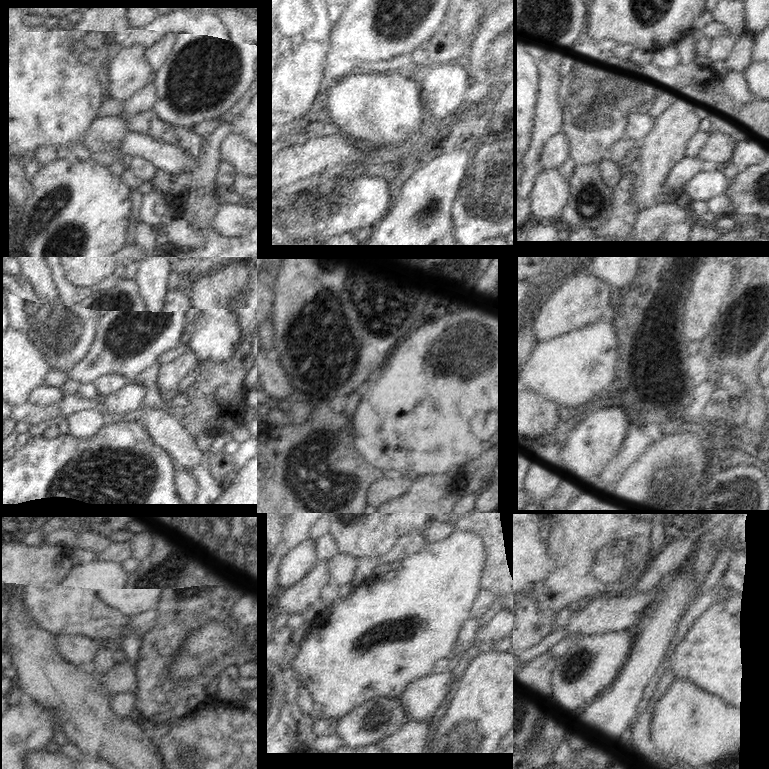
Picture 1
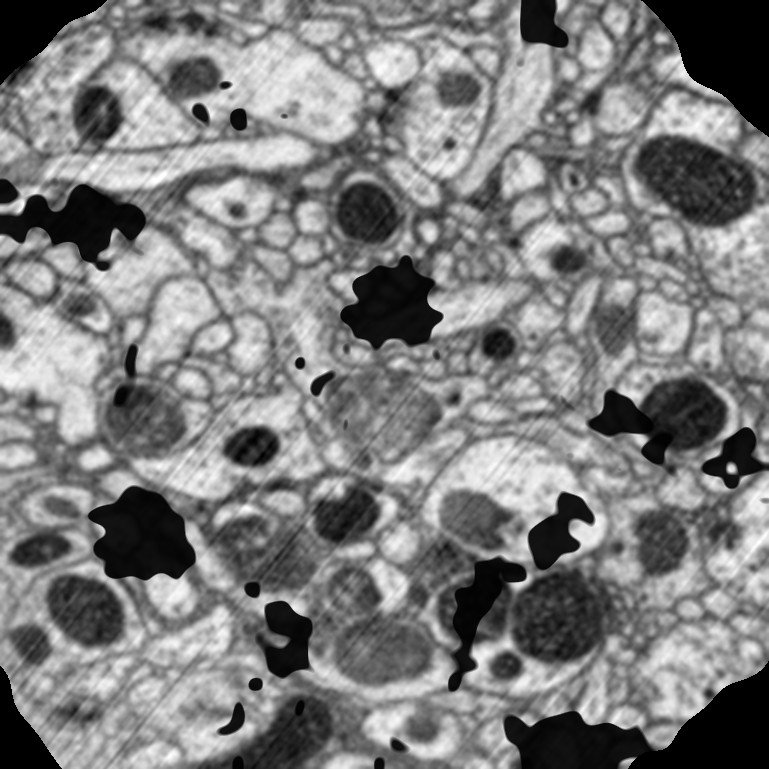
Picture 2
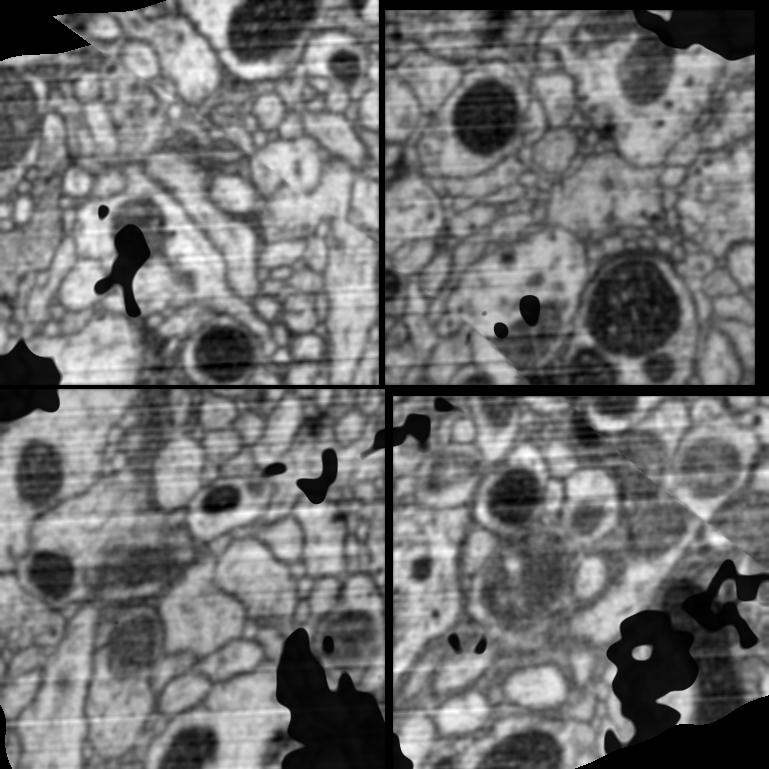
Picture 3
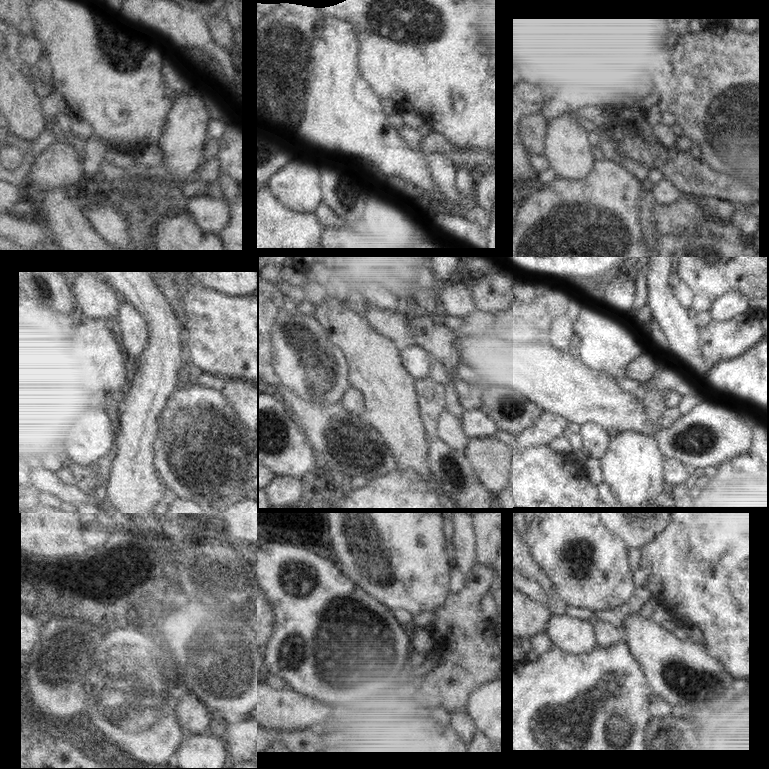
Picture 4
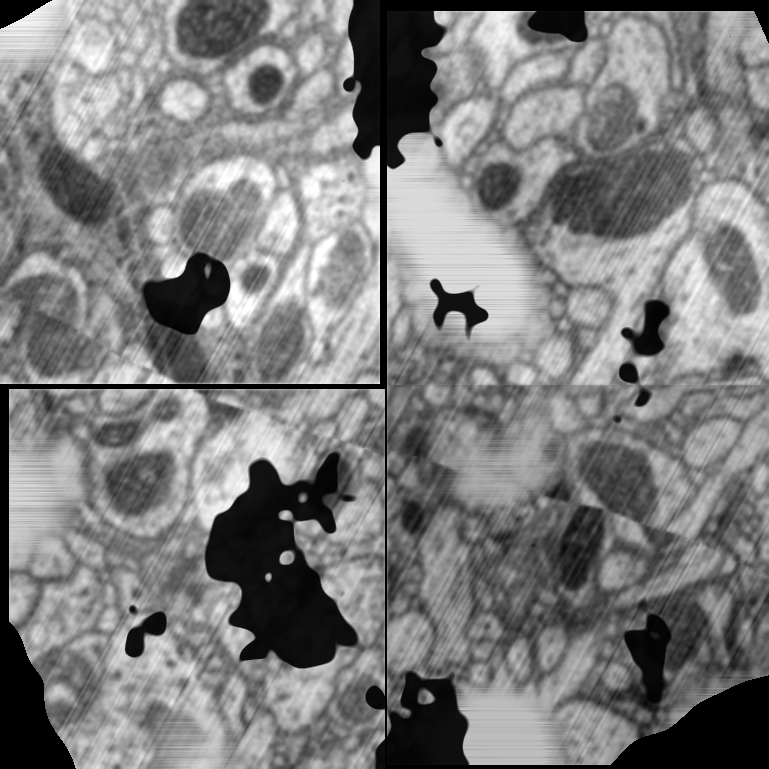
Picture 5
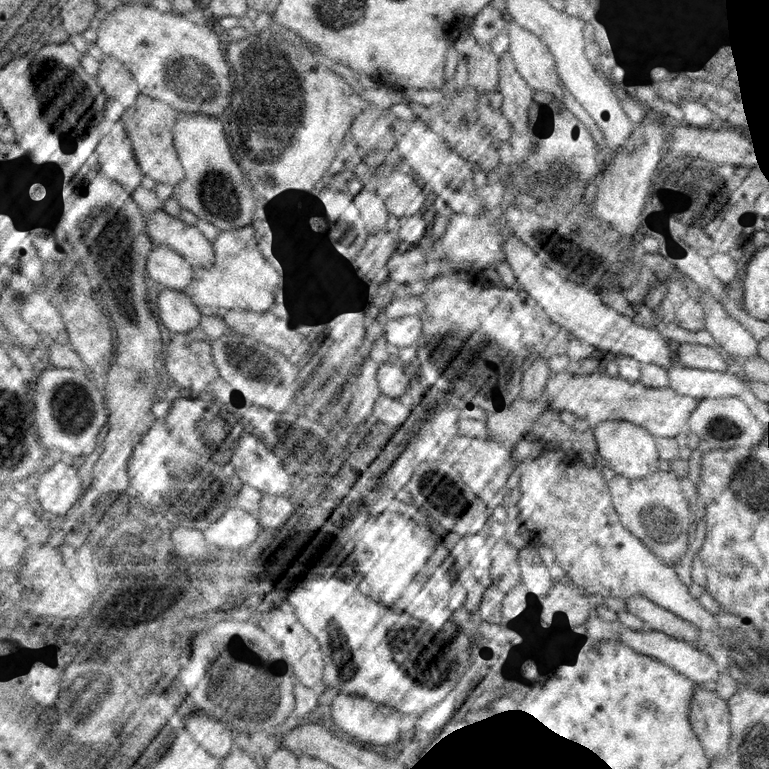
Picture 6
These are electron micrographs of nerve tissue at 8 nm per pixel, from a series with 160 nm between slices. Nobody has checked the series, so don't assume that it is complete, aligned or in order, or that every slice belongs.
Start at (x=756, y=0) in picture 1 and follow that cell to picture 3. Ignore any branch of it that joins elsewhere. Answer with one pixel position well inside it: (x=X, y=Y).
(x=283, y=535)

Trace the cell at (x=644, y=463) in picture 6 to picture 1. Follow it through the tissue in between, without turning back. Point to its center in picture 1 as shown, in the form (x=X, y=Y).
(x=7, y=367)

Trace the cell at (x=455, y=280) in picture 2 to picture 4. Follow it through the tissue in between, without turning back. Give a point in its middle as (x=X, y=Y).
(x=494, y=292)

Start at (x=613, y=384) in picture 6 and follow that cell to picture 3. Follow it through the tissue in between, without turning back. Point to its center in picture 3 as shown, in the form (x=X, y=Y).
(x=353, y=256)

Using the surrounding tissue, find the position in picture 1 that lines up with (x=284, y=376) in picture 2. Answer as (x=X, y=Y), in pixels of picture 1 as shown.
(x=691, y=50)

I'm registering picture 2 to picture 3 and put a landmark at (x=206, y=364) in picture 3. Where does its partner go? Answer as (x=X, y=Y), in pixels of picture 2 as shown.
(x=348, y=199)

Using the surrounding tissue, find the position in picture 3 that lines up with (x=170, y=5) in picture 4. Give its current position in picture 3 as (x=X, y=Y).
(x=86, y=706)

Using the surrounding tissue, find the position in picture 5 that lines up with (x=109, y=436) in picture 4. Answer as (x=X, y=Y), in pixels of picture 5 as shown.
(x=204, y=122)

